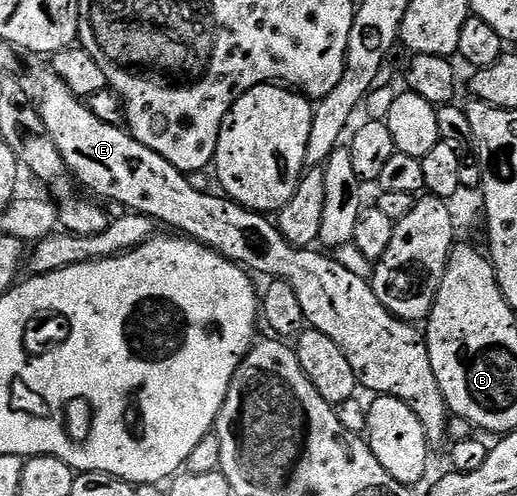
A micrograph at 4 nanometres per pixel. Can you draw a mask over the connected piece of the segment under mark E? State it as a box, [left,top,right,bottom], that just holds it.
[34,71,450,446]

